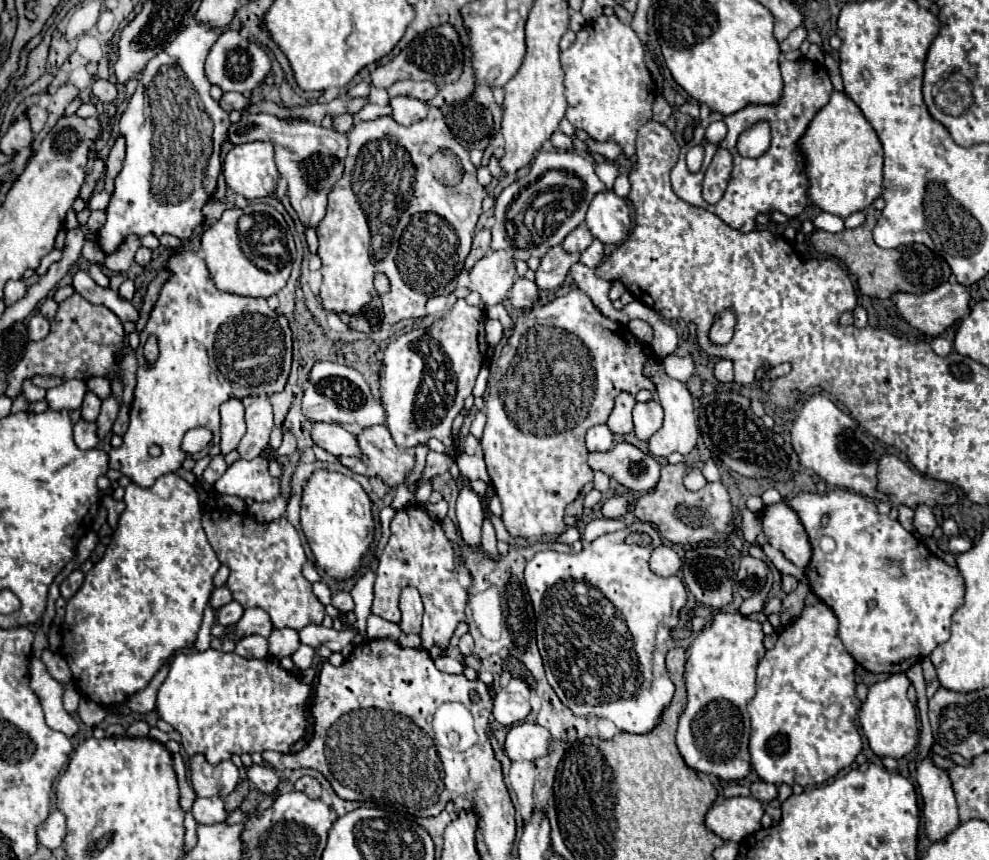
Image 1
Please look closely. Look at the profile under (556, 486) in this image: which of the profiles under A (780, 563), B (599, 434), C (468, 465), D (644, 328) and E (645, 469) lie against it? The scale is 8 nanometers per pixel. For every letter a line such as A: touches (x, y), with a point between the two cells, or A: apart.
A: apart
B: touches (586, 433)
C: touches (486, 467)
D: touches (635, 338)
E: touches (588, 463)

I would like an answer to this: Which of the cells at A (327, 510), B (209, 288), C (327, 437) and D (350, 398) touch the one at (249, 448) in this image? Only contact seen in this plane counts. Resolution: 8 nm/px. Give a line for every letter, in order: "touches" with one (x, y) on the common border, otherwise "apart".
A: apart
B: touches (261, 393)
C: apart
D: apart

